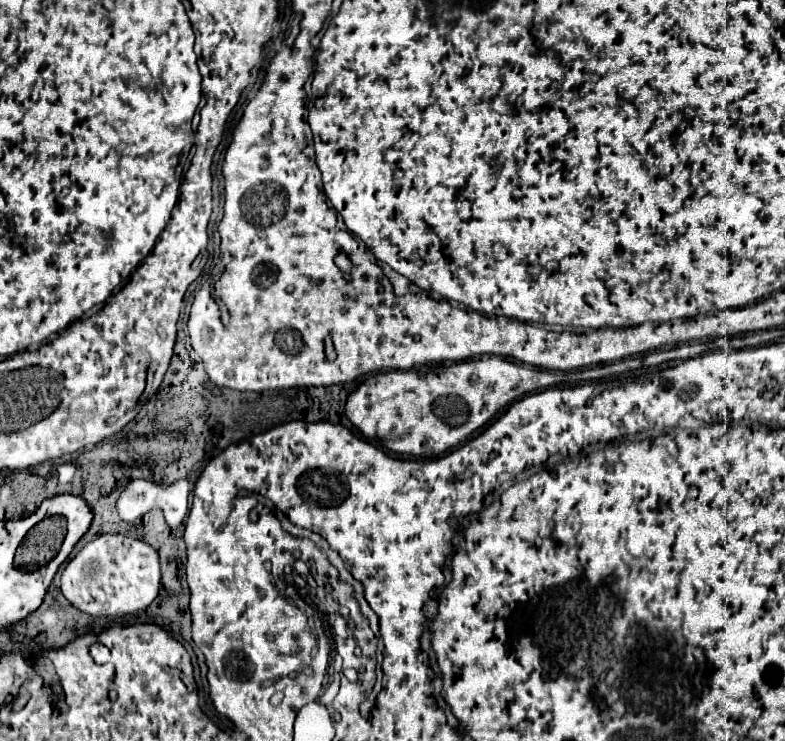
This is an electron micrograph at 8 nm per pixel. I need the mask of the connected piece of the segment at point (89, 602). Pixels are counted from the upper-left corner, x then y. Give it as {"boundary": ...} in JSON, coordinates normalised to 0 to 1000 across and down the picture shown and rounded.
{"boundary":[[[125,722],[110,733],[79,773],[79,800],[102,825],[148,833],[189,819],[204,795],[204,757],[196,738],[163,722]]]}

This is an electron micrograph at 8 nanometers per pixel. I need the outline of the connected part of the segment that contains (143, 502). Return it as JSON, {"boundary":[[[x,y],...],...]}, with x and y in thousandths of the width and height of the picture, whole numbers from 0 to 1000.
{"boundary":[[[168,646],[150,671],[150,698],[176,700],[178,692],[204,687],[217,695],[217,711],[227,711],[239,690],[239,665],[245,657],[247,652],[242,646],[229,646],[214,657],[191,646]]]}

